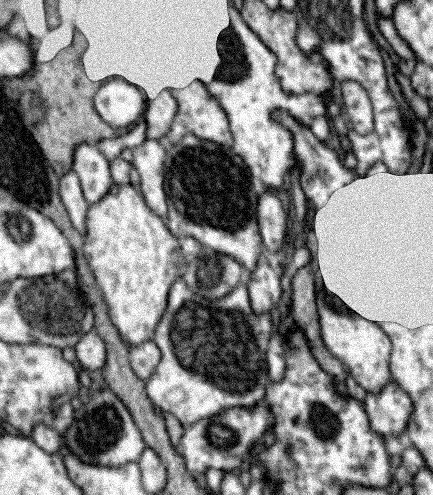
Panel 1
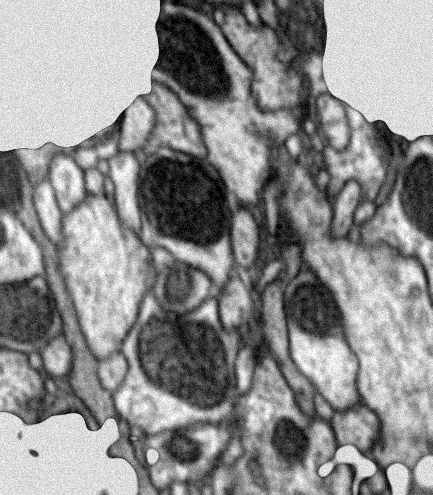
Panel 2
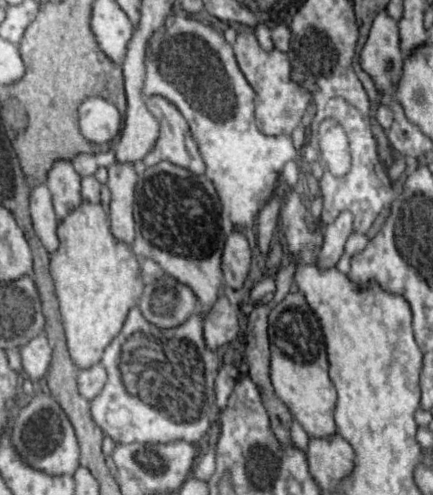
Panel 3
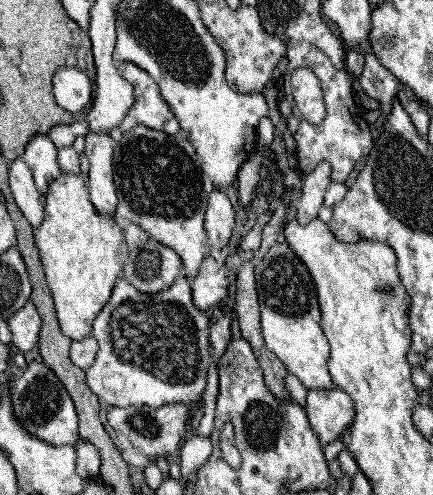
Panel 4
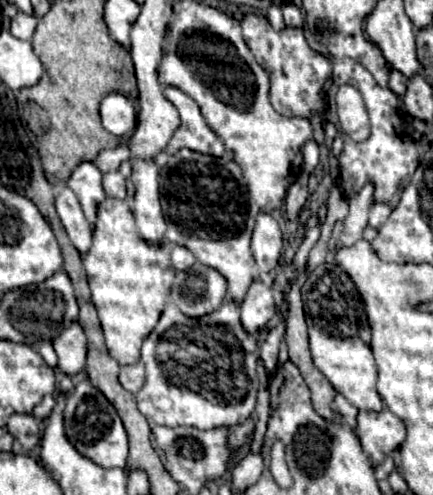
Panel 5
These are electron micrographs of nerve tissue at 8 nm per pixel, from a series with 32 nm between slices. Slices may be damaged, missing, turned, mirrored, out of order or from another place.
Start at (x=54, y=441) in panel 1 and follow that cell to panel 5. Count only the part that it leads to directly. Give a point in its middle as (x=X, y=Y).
(x=24, y=429)

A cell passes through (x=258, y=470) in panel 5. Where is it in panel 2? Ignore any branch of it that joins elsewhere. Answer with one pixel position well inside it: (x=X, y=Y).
(x=222, y=480)

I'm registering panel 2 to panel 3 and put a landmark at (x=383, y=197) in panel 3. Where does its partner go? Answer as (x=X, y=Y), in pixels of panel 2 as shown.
(x=386, y=165)

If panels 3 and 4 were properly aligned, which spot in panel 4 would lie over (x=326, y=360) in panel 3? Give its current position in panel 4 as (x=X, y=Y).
(x=316, y=309)

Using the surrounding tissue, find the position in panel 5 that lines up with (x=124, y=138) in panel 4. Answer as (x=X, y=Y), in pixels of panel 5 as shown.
(x=169, y=159)

